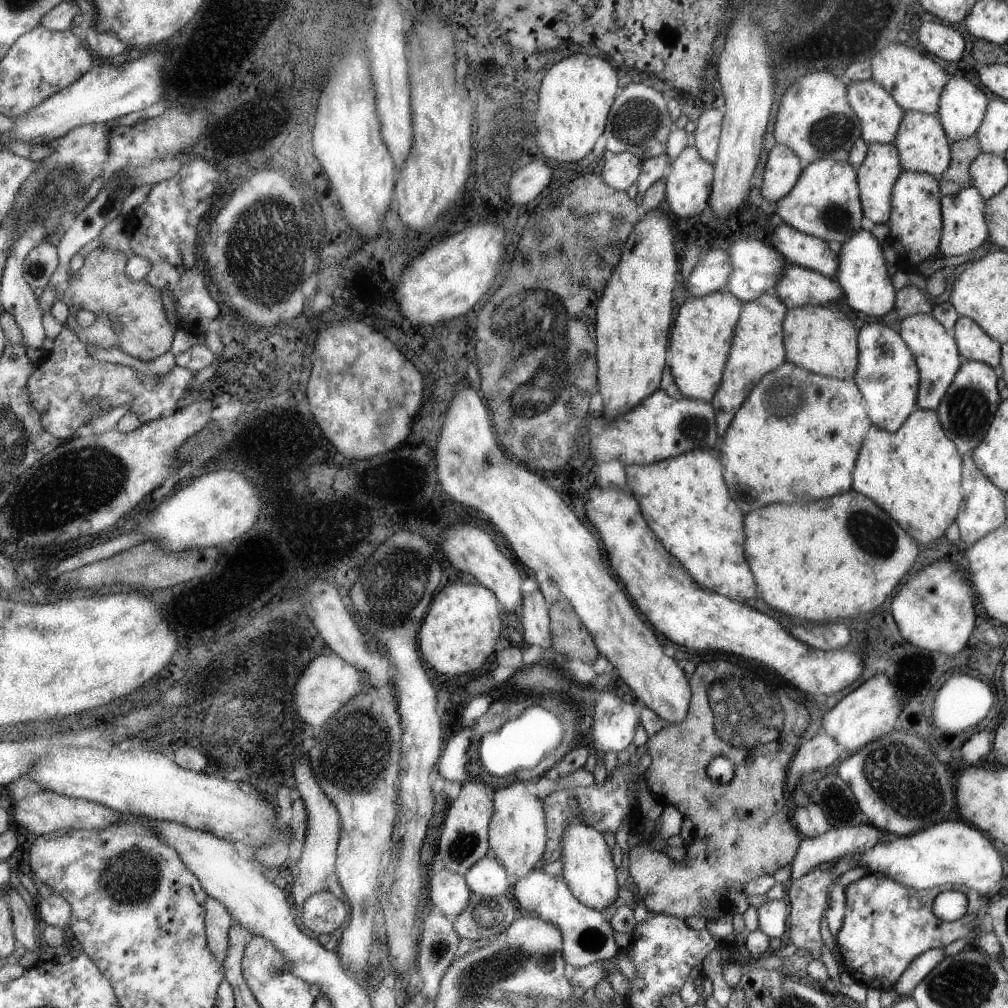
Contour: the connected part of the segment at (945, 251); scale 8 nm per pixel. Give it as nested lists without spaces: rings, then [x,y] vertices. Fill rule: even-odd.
[[[974,185],[964,188],[954,196],[943,198],[943,236],[940,238],[939,252],[944,256],[970,255],[990,236],[987,224],[986,199]]]

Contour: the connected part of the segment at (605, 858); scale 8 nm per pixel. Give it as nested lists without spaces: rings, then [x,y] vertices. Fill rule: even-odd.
[[[578,815],[568,822],[568,828],[564,828],[561,861],[564,880],[584,906],[601,913],[612,906],[612,902],[618,898],[616,896],[618,882],[610,846],[606,844],[604,834],[600,834],[595,826],[586,824]]]

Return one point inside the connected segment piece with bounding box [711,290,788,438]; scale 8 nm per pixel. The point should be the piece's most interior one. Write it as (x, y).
(757, 349)

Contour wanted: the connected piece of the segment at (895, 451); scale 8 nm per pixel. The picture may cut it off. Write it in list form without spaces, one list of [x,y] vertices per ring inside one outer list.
[[[917,408],[912,412],[910,418],[896,432],[886,432],[878,426],[872,425],[872,432],[868,432],[868,444],[864,444],[864,452],[860,453],[860,464],[855,464],[856,468],[856,484],[852,486],[856,492],[864,492],[864,496],[872,496],[872,500],[876,500],[876,504],[880,504],[880,508],[884,508],[886,512],[892,512],[892,516],[896,516],[896,520],[900,520],[900,524],[904,524],[904,528],[908,528],[908,533],[915,537],[920,544],[930,544],[934,540],[938,540],[940,536],[944,536],[944,532],[948,530],[950,524],[954,524],[960,508],[963,506],[963,476],[962,476],[962,456],[959,449],[952,440],[948,438],[942,421],[939,419],[939,413],[930,409]]]

